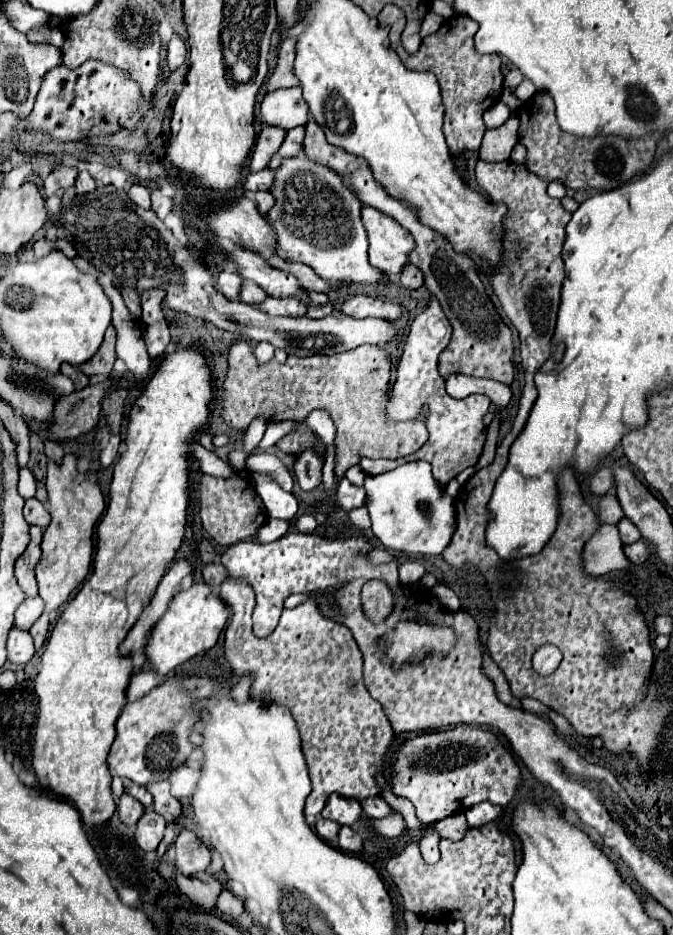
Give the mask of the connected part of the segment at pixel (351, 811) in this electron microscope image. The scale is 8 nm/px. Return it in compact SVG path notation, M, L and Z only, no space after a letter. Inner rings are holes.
M337 793L329 795L327 805L321 811L321 815L325 819L331 819L331 821L335 821L339 825L353 825L359 819L361 813L363 813L363 809L361 809L357 799L345 799L345 797L337 795Z

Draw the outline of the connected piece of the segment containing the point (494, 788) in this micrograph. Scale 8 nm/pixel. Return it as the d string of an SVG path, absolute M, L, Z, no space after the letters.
M457 725L407 739L393 751L389 769L387 779L391 791L415 805L421 825L435 823L483 801L505 807L521 787L519 765L499 737L487 727Z

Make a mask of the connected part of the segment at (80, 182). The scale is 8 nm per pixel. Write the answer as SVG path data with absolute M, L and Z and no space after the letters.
M81 171L79 177L77 177L77 181L75 181L75 193L77 193L77 195L87 195L87 193L91 193L93 189L95 189L93 177L91 177L87 171Z

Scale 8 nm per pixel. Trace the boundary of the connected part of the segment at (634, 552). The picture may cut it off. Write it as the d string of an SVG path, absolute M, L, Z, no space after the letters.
M639 539L639 541L631 543L631 545L625 545L623 551L625 551L627 559L633 561L633 563L637 563L637 565L647 563L647 561L649 561L649 555L651 555L651 551L649 551L649 543L643 541L643 539Z

